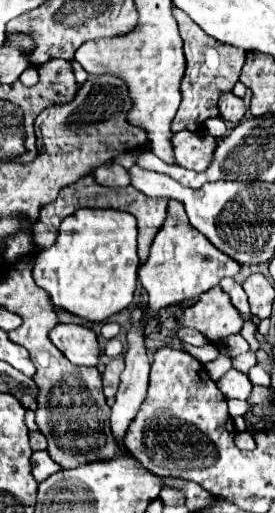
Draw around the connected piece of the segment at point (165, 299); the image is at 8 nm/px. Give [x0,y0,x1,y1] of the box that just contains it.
[138,201,240,309]

